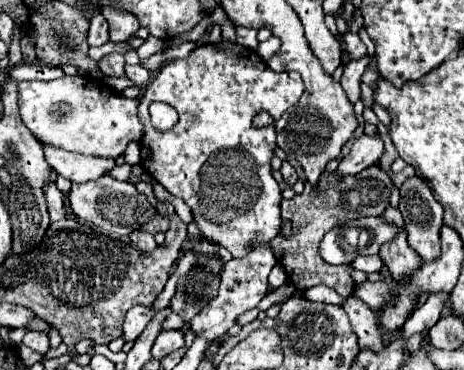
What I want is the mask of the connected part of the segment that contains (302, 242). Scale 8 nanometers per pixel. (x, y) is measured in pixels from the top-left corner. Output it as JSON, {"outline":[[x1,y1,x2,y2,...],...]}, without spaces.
{"outline":[[377,164,365,168,355,176,341,176,341,178,337,178,335,172,325,170,315,186,305,182,305,190,301,194,295,194,291,200,281,200,281,222,291,222,291,234,275,236,275,240,271,240,269,246,275,252,275,258,279,266,285,270,287,278,295,284,297,292,307,290,315,284,323,284,333,288,343,298,353,294,355,282,349,276,351,266,331,266,323,262,317,250,319,242,323,234,333,226,339,226,347,220,361,216,383,214,385,208,389,206,389,196,391,196,391,178]]}

